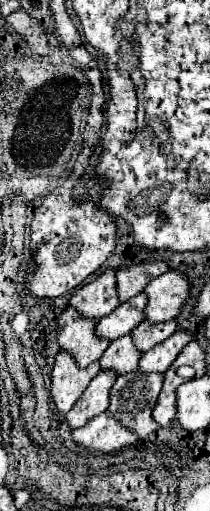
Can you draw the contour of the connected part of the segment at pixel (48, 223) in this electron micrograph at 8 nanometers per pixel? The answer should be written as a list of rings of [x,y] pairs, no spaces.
[[[86,143],[82,146],[72,174],[62,182],[61,186],[50,194],[46,194],[40,206],[34,210],[34,218],[30,226],[32,230],[30,264],[34,264],[34,268],[30,268],[30,272],[24,278],[26,278],[26,288],[30,290],[30,294],[42,300],[64,296],[72,288],[80,286],[84,278],[94,274],[106,262],[106,258],[112,254],[116,246],[116,228],[110,216],[98,210],[96,204],[92,202],[78,204],[78,201],[71,196],[74,186],[84,173],[83,170],[91,154],[90,147]]]

